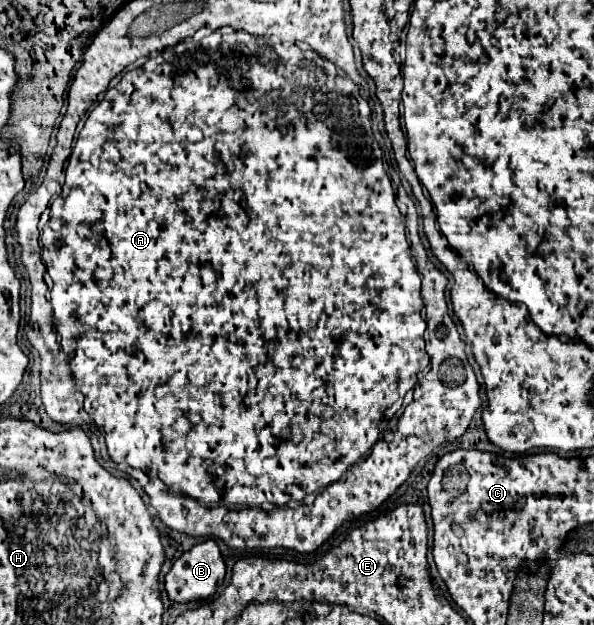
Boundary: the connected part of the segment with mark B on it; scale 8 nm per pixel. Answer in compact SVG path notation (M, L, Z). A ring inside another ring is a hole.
M208 539L204 543L198 543L190 551L186 551L180 559L176 559L172 569L164 577L164 589L172 603L190 603L198 599L208 599L222 585L224 573L226 573L226 567L224 567L220 549L212 539Z

